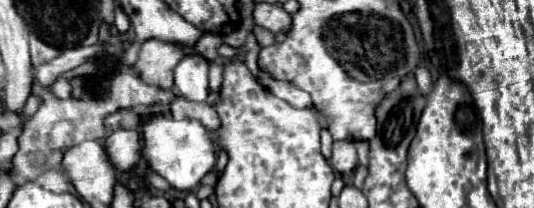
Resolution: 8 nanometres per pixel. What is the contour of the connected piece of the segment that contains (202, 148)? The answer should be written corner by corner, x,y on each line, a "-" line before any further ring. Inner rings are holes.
149,114
141,124
143,134
143,156
149,166
159,172
173,188
191,192
197,188
201,178
215,166
215,146
211,134
197,120
171,120
161,114

